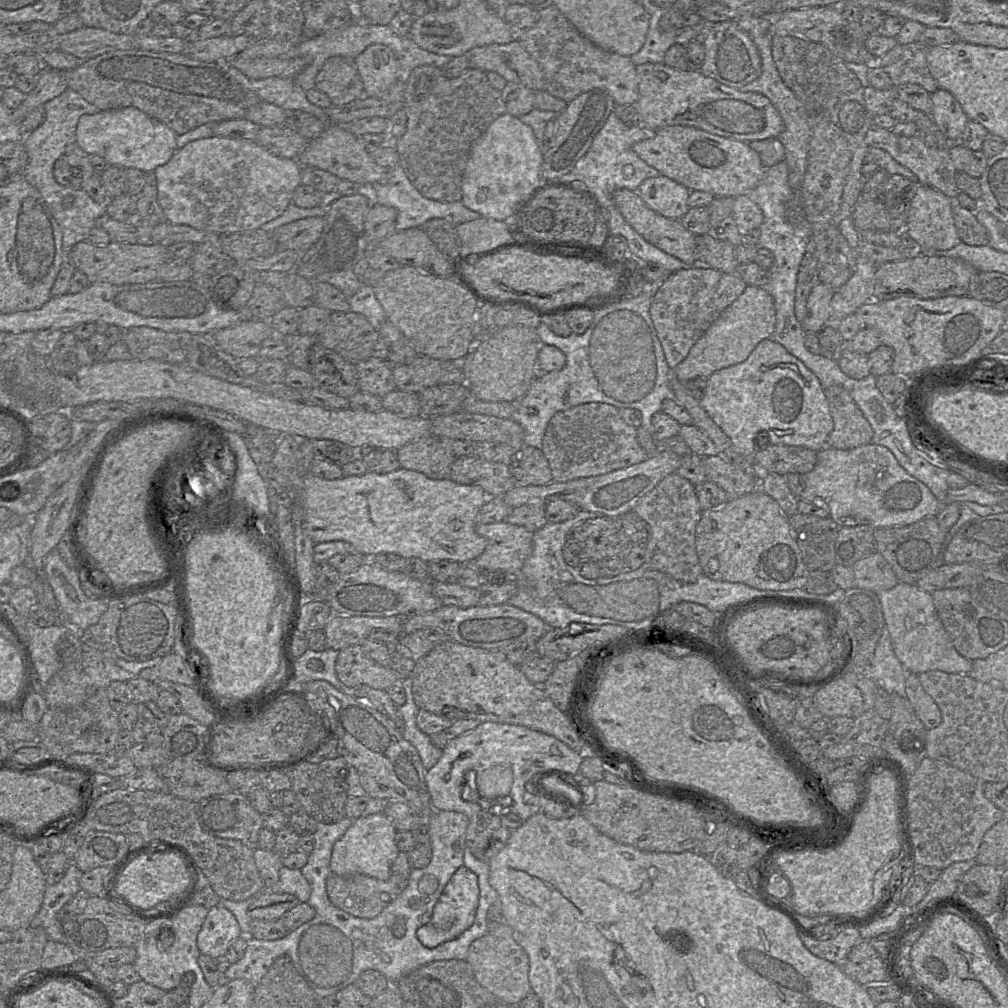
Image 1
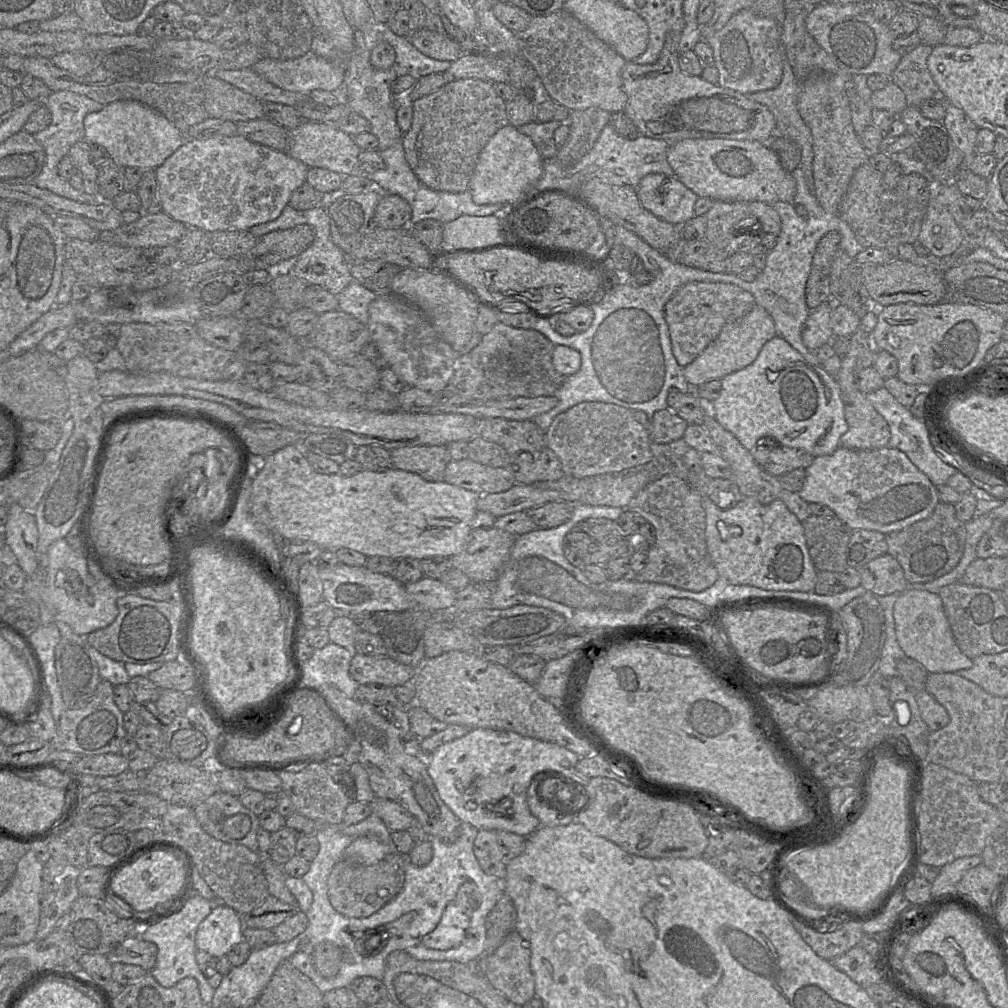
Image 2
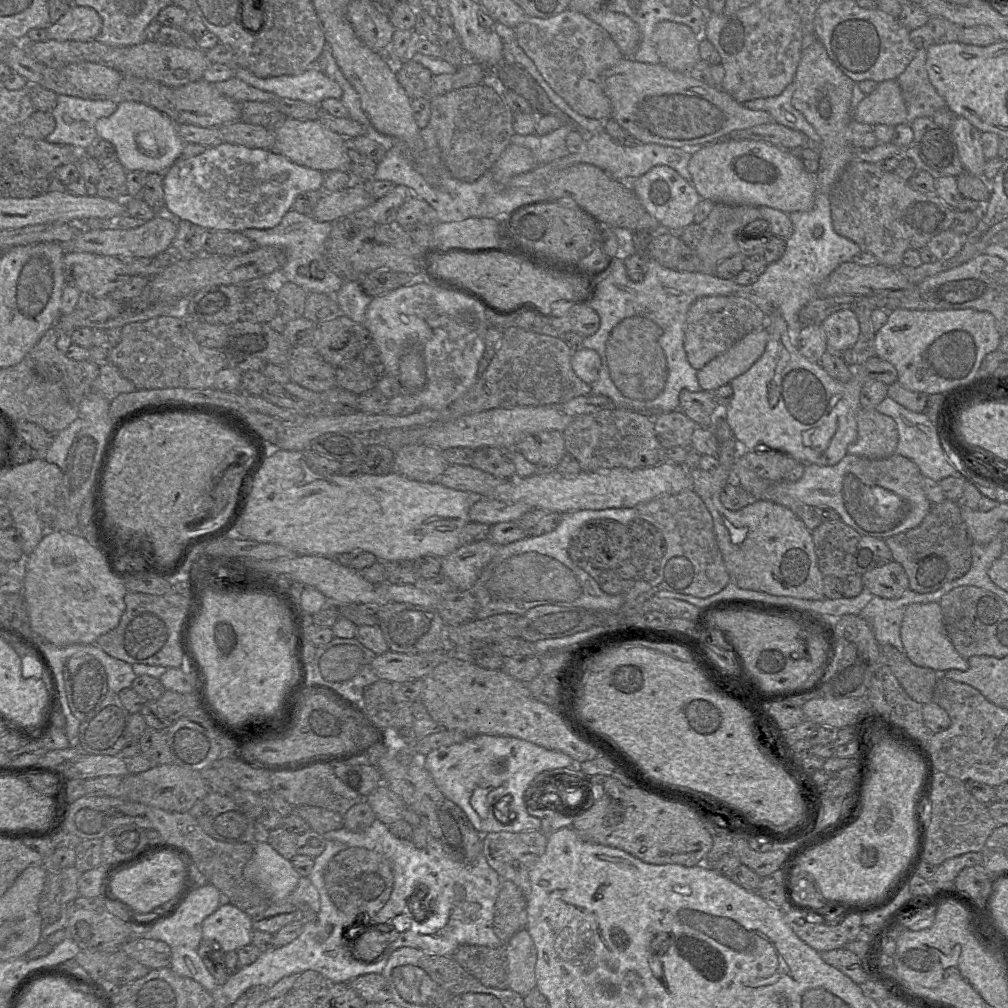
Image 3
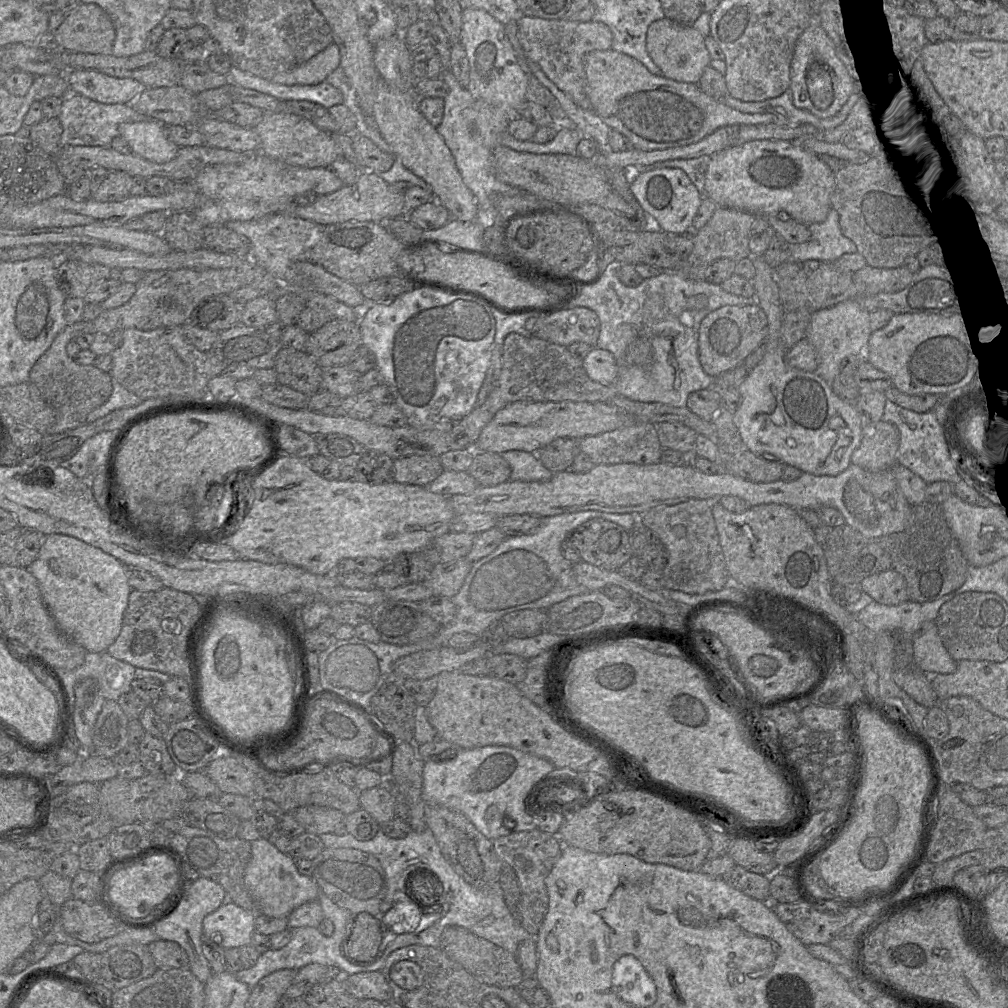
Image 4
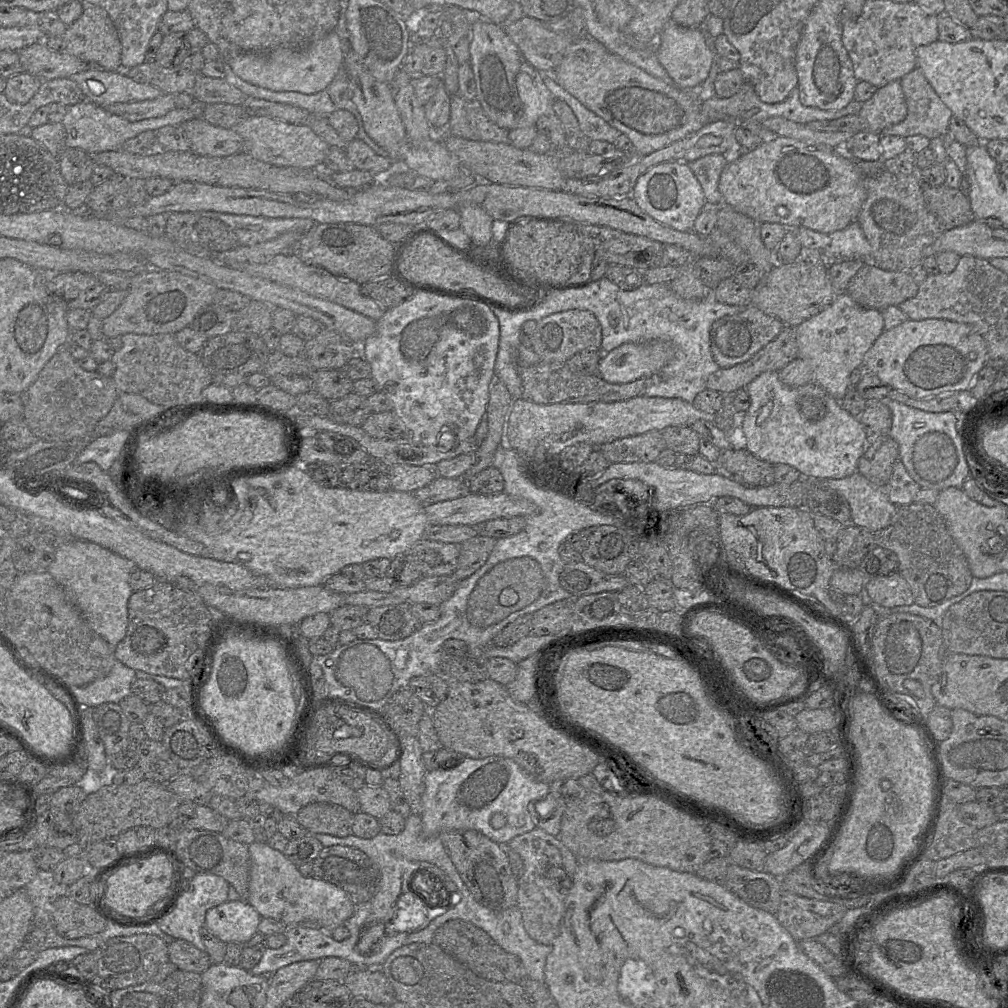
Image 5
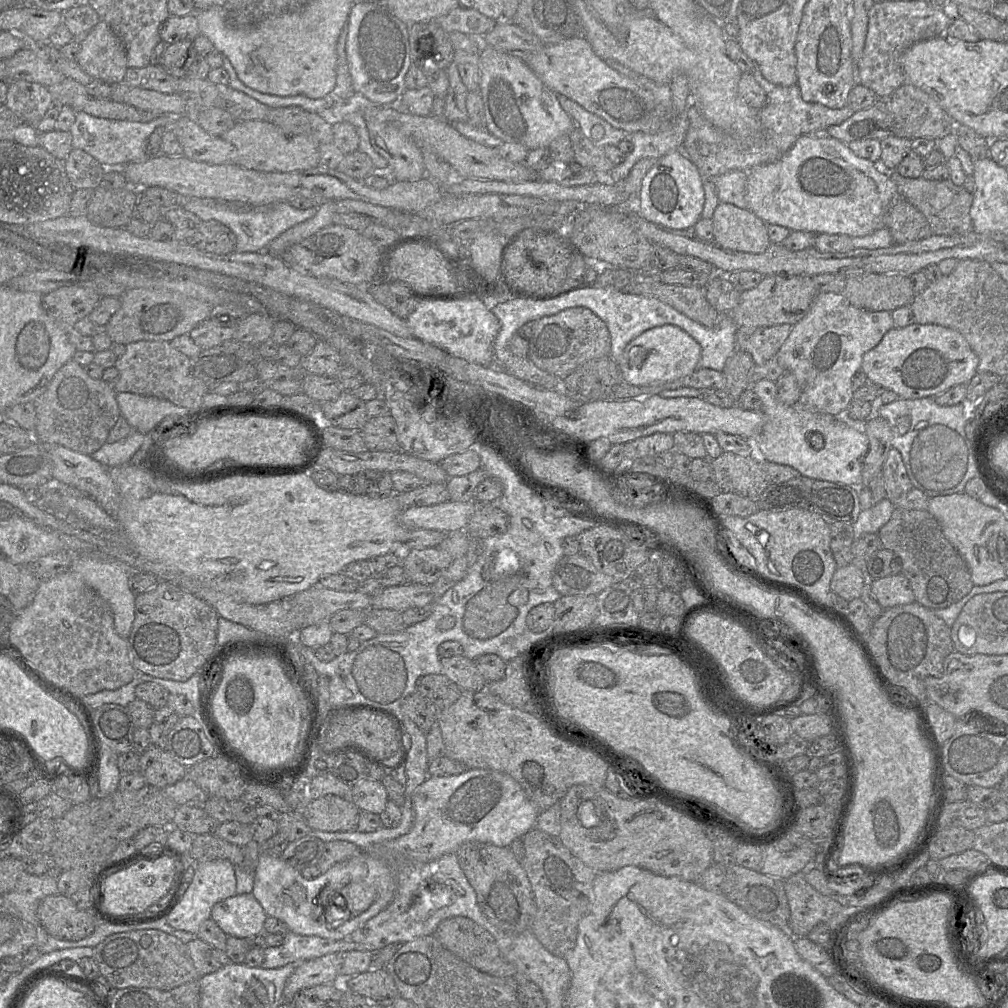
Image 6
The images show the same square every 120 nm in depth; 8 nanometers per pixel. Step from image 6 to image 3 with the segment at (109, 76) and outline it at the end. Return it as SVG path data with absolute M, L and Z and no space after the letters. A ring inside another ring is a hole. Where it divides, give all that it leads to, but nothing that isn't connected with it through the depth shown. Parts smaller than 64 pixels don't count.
M72 5L58 21L47 27L48 39L57 41L92 41L102 29L100 15L91 7Z

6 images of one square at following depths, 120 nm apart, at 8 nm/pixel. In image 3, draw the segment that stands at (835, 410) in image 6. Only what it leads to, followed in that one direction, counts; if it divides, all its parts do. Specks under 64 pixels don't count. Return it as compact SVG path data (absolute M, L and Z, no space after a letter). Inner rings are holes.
M850 309L839 310L829 315L821 324L827 338L827 350L840 354L851 348L858 340L860 326L855 313Z

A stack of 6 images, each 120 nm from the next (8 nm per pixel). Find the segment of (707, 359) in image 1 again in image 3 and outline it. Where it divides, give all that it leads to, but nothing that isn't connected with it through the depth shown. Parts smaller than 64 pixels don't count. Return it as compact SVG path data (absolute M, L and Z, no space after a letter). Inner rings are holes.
M767 329L744 336L724 353L697 370L701 390L712 392L746 372L763 354L768 342Z

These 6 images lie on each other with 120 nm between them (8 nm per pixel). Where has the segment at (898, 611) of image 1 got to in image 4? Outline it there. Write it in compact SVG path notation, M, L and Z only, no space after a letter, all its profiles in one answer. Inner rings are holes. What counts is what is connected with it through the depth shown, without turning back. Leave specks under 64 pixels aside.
M935 621L925 622L913 635L915 665L927 675L949 674L957 669L957 662L944 647Z

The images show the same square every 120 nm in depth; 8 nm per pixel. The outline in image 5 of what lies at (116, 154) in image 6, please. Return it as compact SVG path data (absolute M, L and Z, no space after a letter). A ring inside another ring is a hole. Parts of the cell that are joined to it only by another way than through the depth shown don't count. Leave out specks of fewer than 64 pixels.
M83 100L75 105L66 106L66 114L62 120L62 124L66 129L65 145L66 148L81 149L89 155L121 150L123 144L128 139L136 137L140 133L145 131L156 132L165 126L179 126L189 120L201 118L206 105L200 101L194 101L189 107L182 109L175 108L162 117L131 122L111 114L104 107L96 105L89 100Z

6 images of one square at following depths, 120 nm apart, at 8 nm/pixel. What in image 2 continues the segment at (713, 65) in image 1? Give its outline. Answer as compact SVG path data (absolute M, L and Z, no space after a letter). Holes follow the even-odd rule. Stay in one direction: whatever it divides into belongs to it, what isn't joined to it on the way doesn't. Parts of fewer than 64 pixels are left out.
M745 9L735 14L722 29L702 40L713 50L713 65L719 72L718 85L721 87L745 95L770 90L780 84L784 52L781 44L781 26L773 19Z

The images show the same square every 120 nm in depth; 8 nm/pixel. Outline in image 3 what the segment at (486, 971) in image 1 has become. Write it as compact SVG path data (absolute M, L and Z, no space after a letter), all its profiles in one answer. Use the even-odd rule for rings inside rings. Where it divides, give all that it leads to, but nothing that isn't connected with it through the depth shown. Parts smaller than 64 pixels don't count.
M526 929L517 932L505 945L508 989L521 996L536 987L535 964L537 951Z

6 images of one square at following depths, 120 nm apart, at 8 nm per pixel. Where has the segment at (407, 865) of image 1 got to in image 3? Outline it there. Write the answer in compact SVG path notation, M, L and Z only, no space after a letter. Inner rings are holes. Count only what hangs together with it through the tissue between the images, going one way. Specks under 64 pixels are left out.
M347 847L329 861L325 870L327 893L337 909L352 919L350 926L353 926L356 918L373 918L389 900L393 885L394 875L390 862L382 854L365 848Z

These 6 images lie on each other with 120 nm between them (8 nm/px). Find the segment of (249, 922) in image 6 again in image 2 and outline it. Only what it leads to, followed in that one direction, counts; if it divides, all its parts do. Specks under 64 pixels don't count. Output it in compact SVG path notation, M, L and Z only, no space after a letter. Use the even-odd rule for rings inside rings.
M214 905L199 925L196 934L198 950L220 958L244 940L244 917L227 905Z

